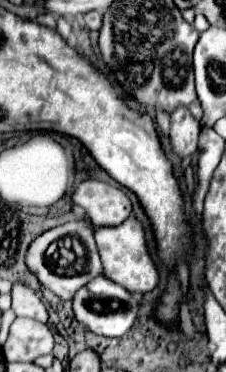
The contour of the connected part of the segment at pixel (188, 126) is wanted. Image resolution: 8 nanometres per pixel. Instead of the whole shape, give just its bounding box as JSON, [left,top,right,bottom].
[170,107,202,159]

